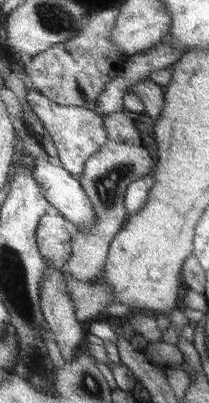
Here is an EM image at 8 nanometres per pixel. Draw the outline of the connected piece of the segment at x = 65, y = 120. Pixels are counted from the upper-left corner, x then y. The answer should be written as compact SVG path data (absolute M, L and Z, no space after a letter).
M29 89L26 99L41 121L43 128L49 132L49 136L53 139L62 167L69 169L69 172L77 180L81 180L87 160L94 156L103 144L109 142L104 119L94 110L85 107L57 104L43 93L39 93L37 89Z

